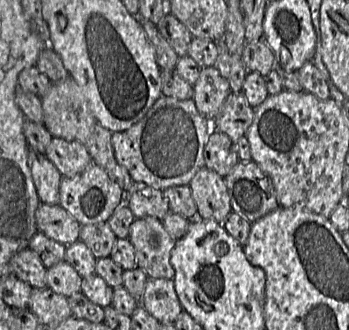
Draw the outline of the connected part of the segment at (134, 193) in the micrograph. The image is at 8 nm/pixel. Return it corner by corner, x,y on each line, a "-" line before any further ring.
135,183
125,191
125,204
135,218
145,216
163,219
170,212
169,203
164,191
145,183

